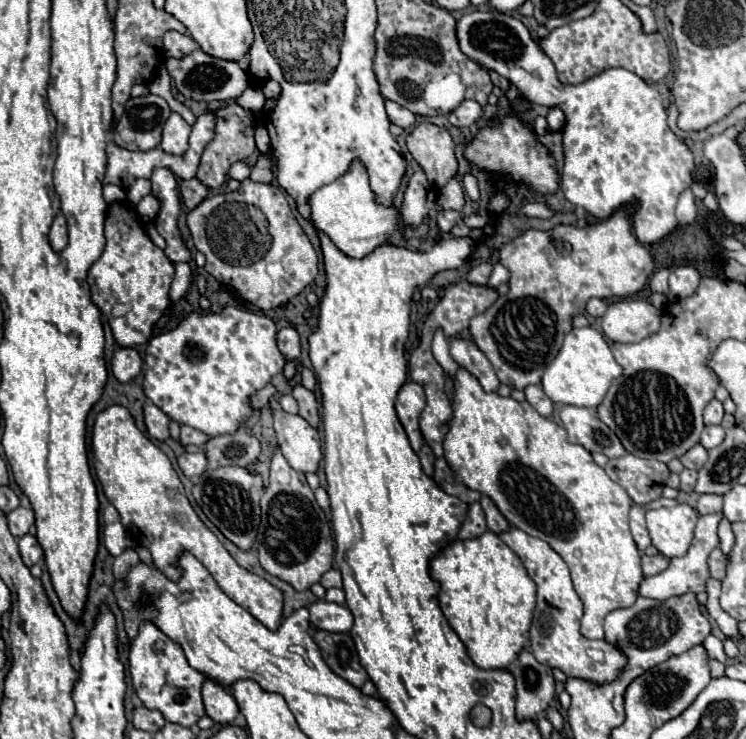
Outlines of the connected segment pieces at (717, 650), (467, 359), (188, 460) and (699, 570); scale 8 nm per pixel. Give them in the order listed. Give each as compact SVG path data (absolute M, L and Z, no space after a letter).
M708 635L708 637L704 639L704 649L706 649L706 653L708 653L710 659L722 661L722 663L728 659L726 653L724 653L724 649L722 649L722 641L720 641L718 637L714 637L714 635Z
M452 337L450 339L450 355L454 357L454 361L462 367L466 367L484 387L484 391L498 391L500 381L494 373L494 367L490 365L490 361L486 359L486 355L474 345L474 341L470 339L462 339L462 337Z
M202 451L198 453L184 453L178 457L178 465L182 469L182 473L186 477L198 477L206 471L208 467L208 461L206 461L206 455Z
M714 513L714 515L704 515L698 517L696 523L696 533L692 539L692 545L688 549L688 553L680 559L670 559L670 567L658 575L652 577L644 577L642 585L640 585L640 595L642 597L650 597L650 599L658 599L658 601L666 601L670 597L676 595L684 595L684 593L700 593L704 591L704 583L710 577L708 575L708 555L710 551L718 545L718 535L716 535L716 527L718 521L722 519L722 513Z

